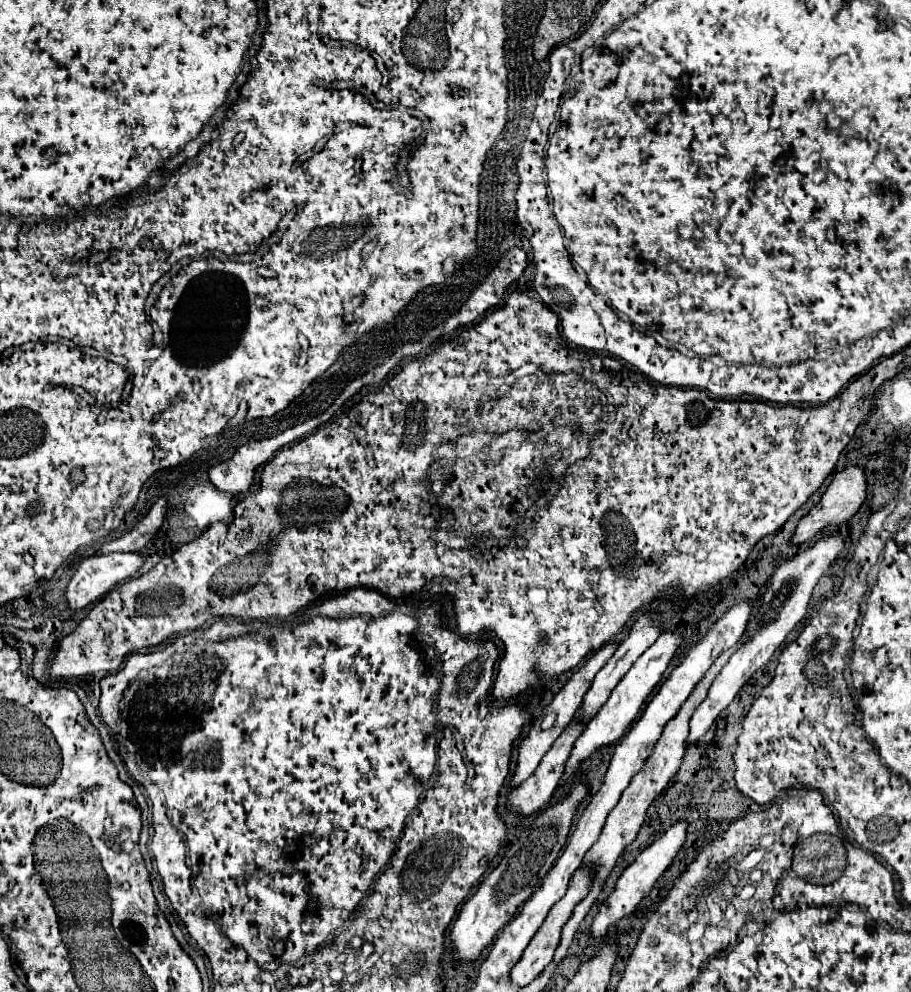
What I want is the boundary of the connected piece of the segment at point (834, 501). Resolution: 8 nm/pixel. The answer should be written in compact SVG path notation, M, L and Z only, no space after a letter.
M849 466L849 468L841 470L841 472L837 472L833 482L825 490L821 502L807 516L803 516L799 520L799 524L797 524L797 528L795 528L793 536L791 536L791 544L801 546L801 544L813 540L817 534L821 534L823 528L839 526L839 524L847 522L859 510L859 506L863 504L865 494L867 494L867 480L865 480L865 470L861 466Z

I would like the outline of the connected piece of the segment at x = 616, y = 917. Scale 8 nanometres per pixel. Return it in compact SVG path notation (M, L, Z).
M677 822L673 824L659 840L655 840L649 848L645 848L635 860L633 864L629 864L625 868L625 872L619 876L617 884L615 884L615 890L609 894L609 898L605 900L605 904L599 908L599 912L595 914L593 918L593 924L589 928L589 934L591 938L605 938L609 928L615 926L619 920L627 918L635 908L637 904L651 892L651 888L655 886L655 882L659 880L659 876L671 866L673 858L677 856L677 852L681 850L681 846L685 844L685 838L687 838L687 822Z

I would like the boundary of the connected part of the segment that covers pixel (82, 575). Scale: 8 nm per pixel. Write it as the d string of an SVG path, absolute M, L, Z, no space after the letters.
M133 552L133 554L105 554L105 556L89 556L85 558L75 574L71 576L69 584L67 584L67 590L65 590L65 600L69 604L71 610L83 610L87 608L89 604L93 604L95 600L99 600L103 594L107 594L113 586L129 580L135 576L135 572L143 566L143 556Z

